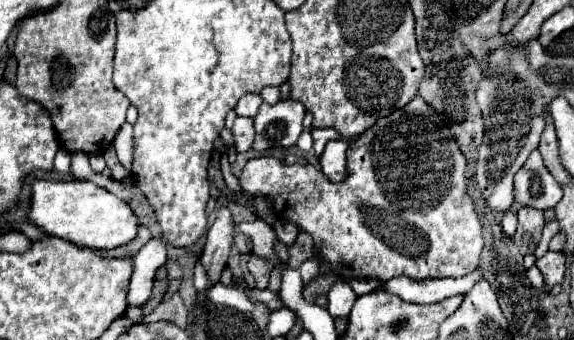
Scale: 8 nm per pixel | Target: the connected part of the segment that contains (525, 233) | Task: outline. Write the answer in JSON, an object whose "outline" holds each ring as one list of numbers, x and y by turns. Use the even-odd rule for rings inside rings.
{"outline":[[523,206,519,212,519,226,513,238,513,244,519,248,521,256,533,254,539,240,541,240,541,232,543,232,543,210,535,210,529,206]]}

